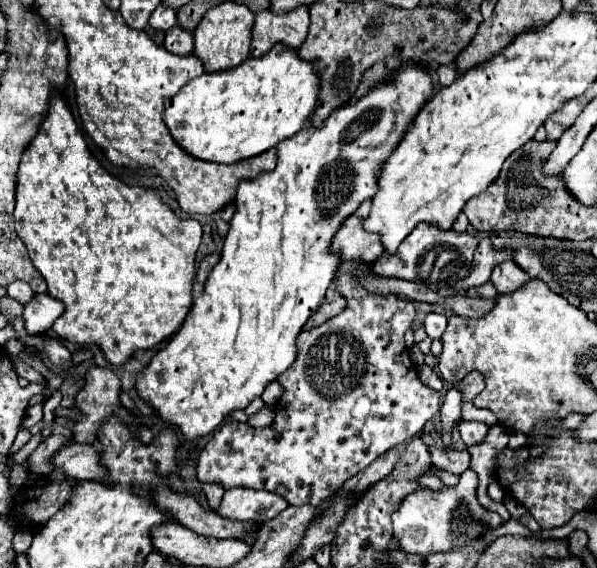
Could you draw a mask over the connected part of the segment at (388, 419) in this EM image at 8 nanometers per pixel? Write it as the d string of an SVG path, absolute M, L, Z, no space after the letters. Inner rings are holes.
M343 263L339 267L339 291L347 299L347 309L335 315L335 319L325 321L315 329L305 329L299 335L299 355L277 379L283 385L283 395L275 405L275 421L265 429L255 429L239 421L225 423L217 429L197 461L195 475L201 483L219 483L223 489L267 489L283 495L289 505L317 507L379 455L421 431L439 411L443 399L441 393L419 381L417 369L411 363L403 341L405 331L415 319L413 303L407 303L407 299L395 299L395 295L379 299L379 295L363 293L363 287L355 287L355 283L347 279L347 275L361 265L363 263Z

